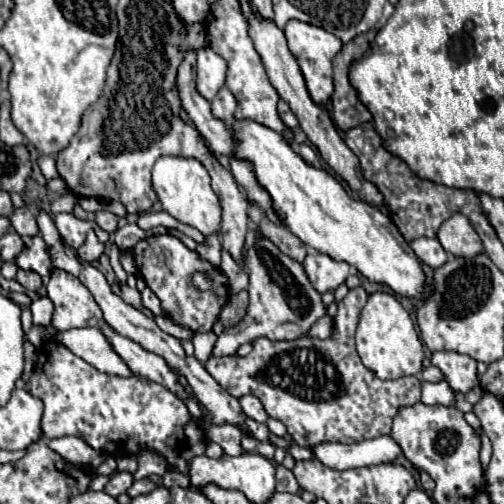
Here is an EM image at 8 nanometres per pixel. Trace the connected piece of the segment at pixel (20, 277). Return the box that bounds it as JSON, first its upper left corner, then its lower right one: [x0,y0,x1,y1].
[15,270,41,292]

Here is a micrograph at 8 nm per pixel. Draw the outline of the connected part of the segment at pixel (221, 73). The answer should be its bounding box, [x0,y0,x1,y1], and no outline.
[197,46,227,100]

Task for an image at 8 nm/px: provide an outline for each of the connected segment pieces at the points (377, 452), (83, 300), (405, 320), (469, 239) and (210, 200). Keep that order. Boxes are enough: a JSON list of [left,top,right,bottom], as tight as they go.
[[313,436,403,470],[47,270,103,330],[357,292,423,380],[437,214,483,258],[153,156,221,236]]

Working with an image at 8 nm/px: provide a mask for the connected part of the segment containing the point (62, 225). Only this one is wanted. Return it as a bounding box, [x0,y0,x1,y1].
[57,214,91,250]

